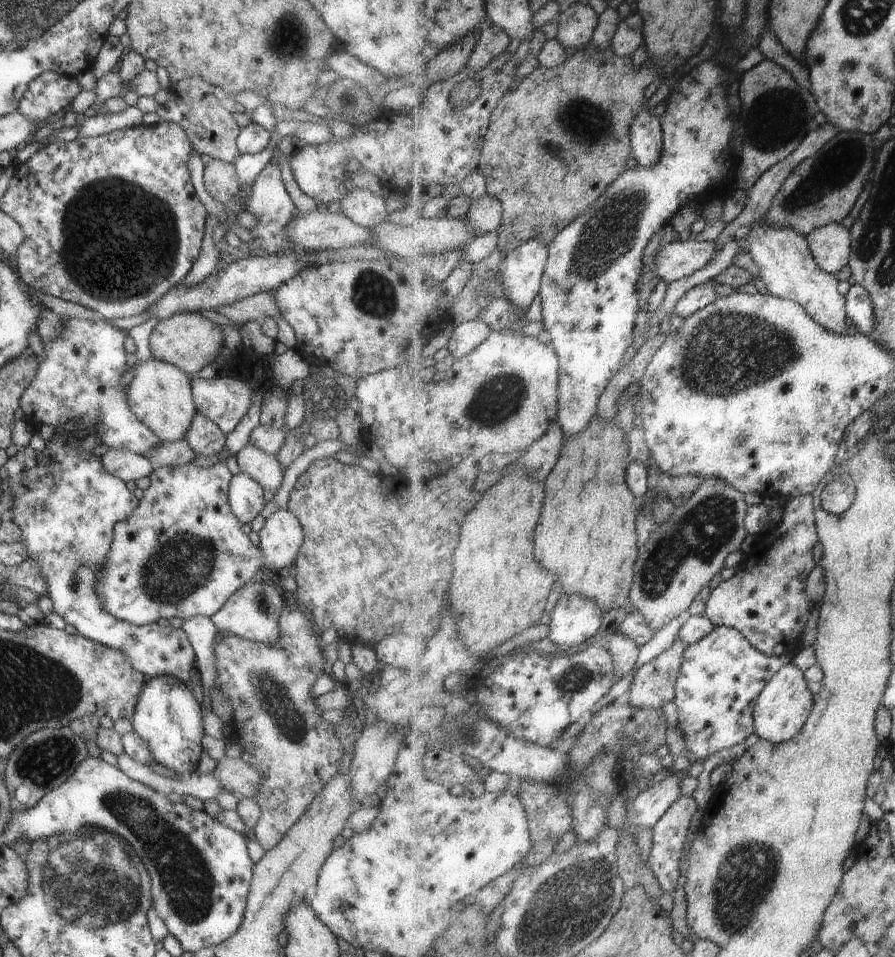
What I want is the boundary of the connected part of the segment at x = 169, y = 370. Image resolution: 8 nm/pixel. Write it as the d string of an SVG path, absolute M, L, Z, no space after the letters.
M153 356L149 360L136 361L133 368L133 377L126 390L126 401L131 414L161 443L183 439L196 411L190 391L189 375L171 363L157 360Z

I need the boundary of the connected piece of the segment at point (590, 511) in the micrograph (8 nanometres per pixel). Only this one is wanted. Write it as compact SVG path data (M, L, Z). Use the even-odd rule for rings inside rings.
M594 418L594 424L594 428L585 431L582 438L577 435L576 439L564 441L560 461L545 482L545 512L541 516L541 524L537 526L537 558L551 572L555 572L557 568L557 578L563 584L562 595L577 593L595 599L604 608L604 612L609 612L611 608L624 606L629 601L635 566L640 555L637 540L639 534L633 534L638 528L635 524L637 508L635 496L631 494L626 481L628 464L631 461L626 433L614 421L604 425Z

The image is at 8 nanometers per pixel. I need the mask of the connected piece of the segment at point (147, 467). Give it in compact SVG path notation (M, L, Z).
M109 449L100 456L102 467L122 481L137 480L149 476L153 470L145 455L121 449Z

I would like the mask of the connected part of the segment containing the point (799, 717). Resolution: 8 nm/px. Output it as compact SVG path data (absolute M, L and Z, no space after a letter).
M792 662L786 664L761 692L754 711L756 733L761 739L767 739L775 744L793 740L808 722L815 700L804 672Z

